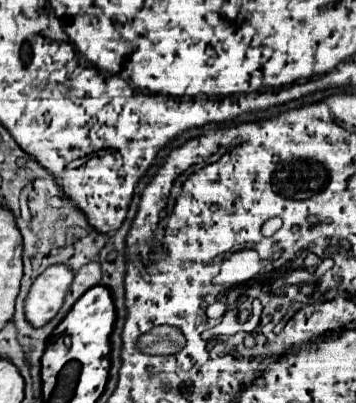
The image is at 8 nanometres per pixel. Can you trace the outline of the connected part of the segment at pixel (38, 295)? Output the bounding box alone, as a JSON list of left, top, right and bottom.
[24,265,74,327]

